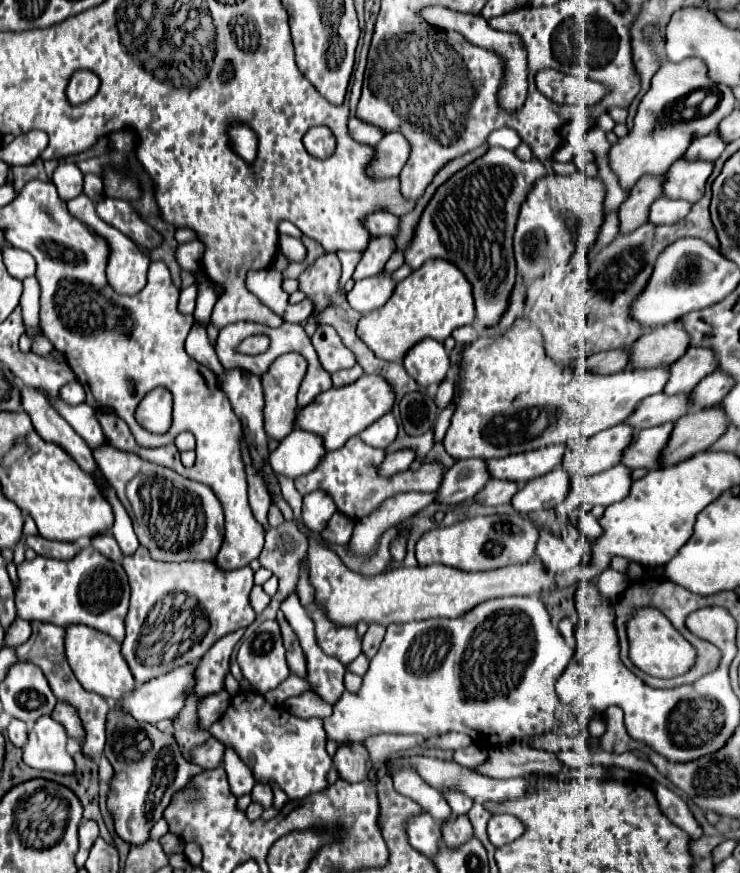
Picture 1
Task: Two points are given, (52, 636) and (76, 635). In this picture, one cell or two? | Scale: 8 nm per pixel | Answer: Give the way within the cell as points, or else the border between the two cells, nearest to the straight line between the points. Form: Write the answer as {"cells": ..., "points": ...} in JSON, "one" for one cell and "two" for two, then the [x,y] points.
{"cells":"two","points":[[65,628],[67,660],[76,679],[78,679],[80,685],[84,686],[86,691],[98,693],[98,695],[105,697],[110,702]]}

